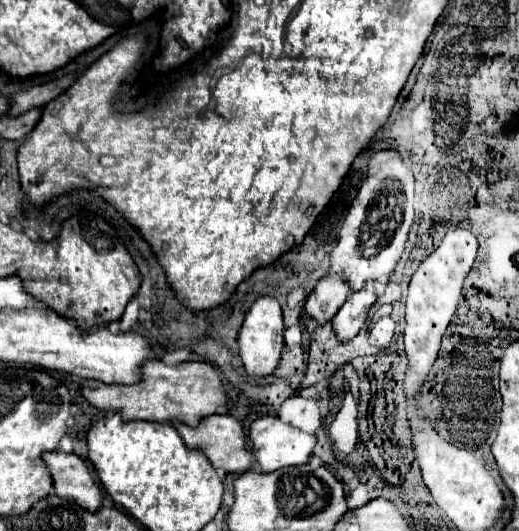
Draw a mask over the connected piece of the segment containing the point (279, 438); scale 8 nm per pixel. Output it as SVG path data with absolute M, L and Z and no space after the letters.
M272 415L260 417L250 425L250 447L252 447L254 457L264 473L272 473L276 469L290 467L290 465L306 465L312 457L316 441L318 441L316 435L304 433L304 431L296 429L294 425L284 423Z

